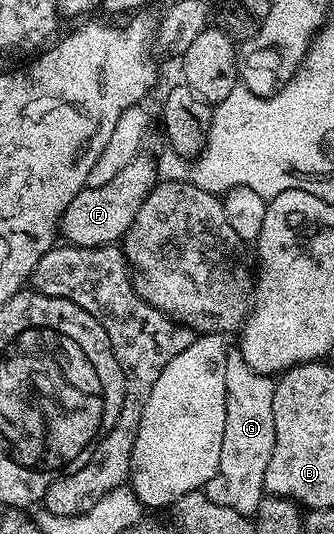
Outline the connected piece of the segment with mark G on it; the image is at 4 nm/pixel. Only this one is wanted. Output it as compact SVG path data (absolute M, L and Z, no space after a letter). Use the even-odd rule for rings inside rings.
M230 353L227 357L225 380L227 417L223 425L223 449L219 453L219 469L215 477L205 483L203 493L217 505L227 505L227 509L235 509L235 513L253 517L267 494L267 461L271 461L275 449L274 380L251 369L240 353Z

